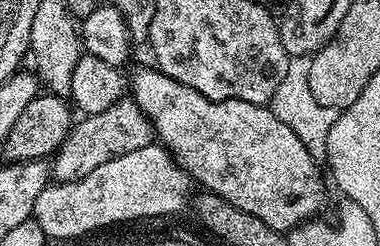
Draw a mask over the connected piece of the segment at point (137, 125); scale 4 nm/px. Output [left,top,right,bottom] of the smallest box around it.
[52,99,155,182]

